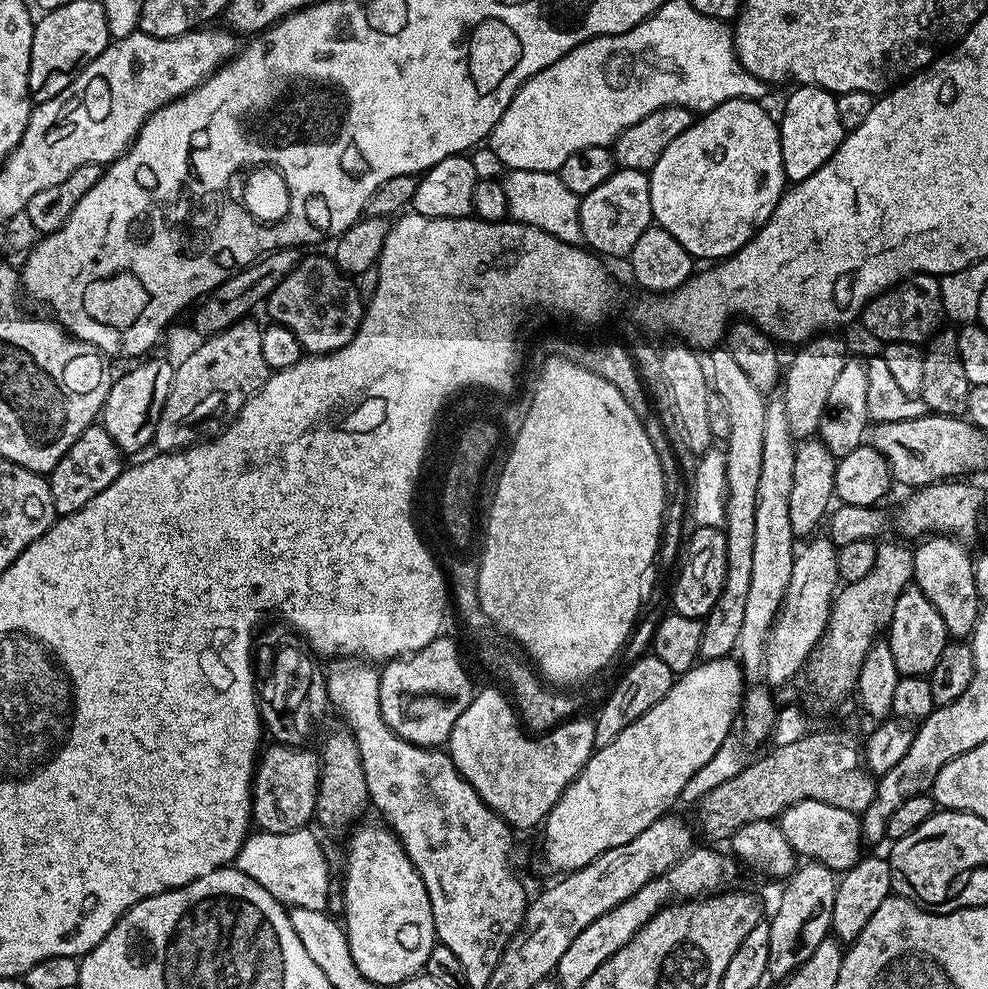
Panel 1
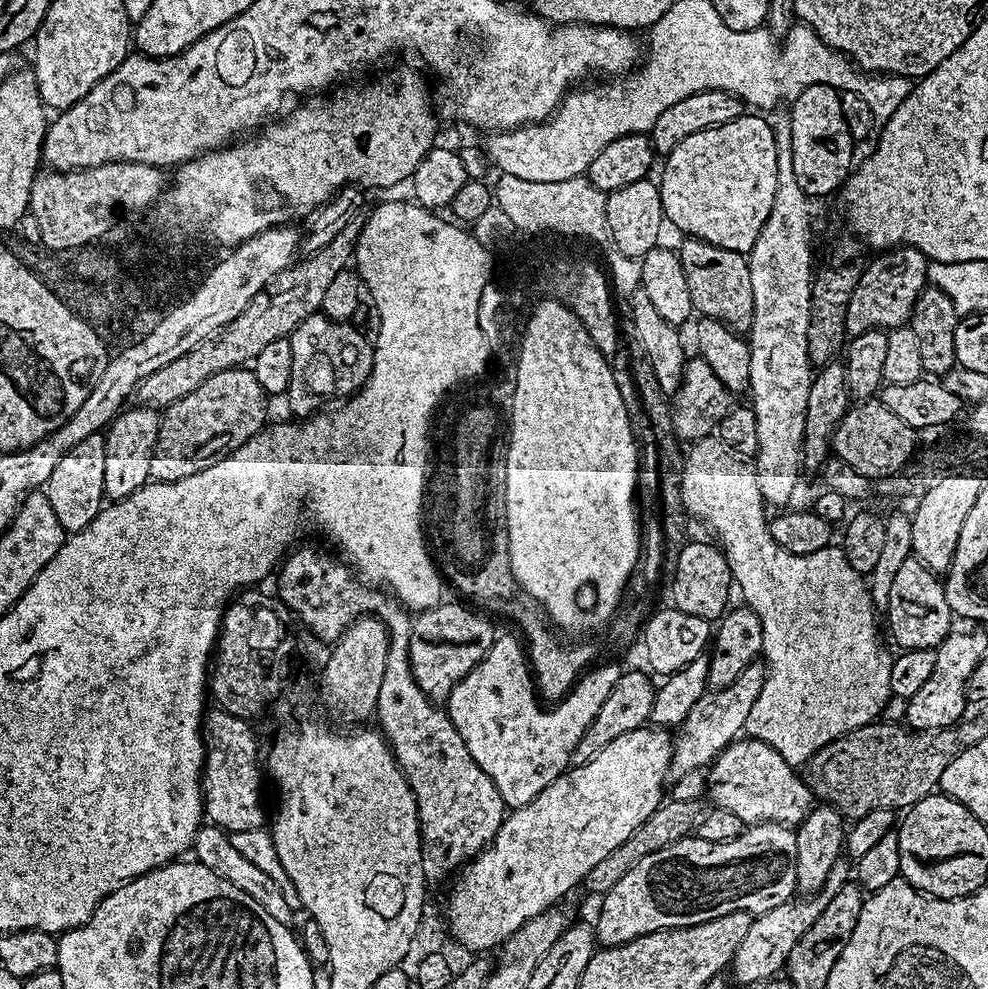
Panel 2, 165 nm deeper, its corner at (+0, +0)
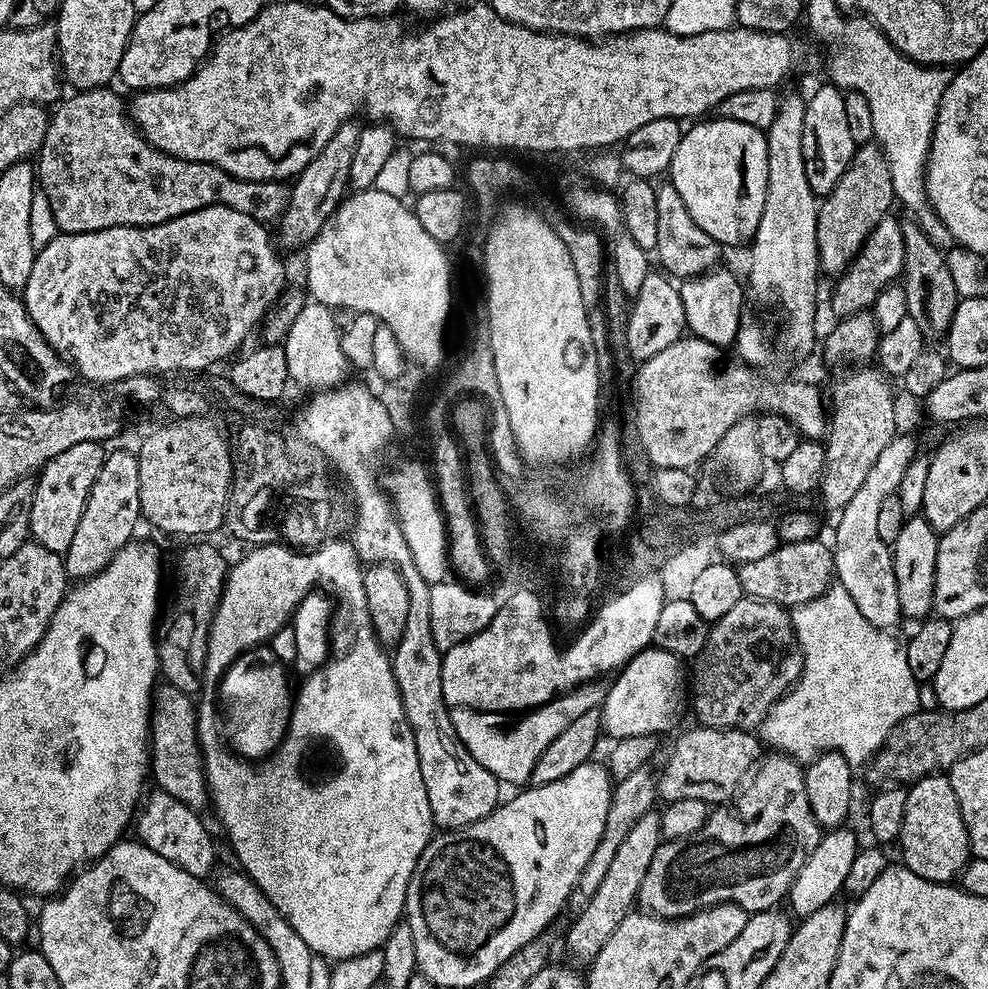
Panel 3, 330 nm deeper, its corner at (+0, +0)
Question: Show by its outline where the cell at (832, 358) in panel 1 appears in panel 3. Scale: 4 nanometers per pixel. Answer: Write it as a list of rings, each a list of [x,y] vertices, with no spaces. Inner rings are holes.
[[[875,142],[859,145],[856,153],[850,158],[850,166],[846,166],[842,178],[838,178],[838,186],[834,186],[834,190],[830,190],[827,196],[819,201],[816,209],[816,241],[820,251],[820,272],[829,278],[835,278],[848,271],[862,250],[864,239],[871,234],[874,226],[878,226],[878,222],[882,222],[884,216],[893,211],[892,204],[894,208],[895,200],[894,182],[890,182],[890,166],[886,162],[884,151]]]

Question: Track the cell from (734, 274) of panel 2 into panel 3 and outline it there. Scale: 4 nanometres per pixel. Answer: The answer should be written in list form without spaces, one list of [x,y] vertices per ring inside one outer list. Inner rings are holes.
[[[657,183],[656,197],[658,198],[658,242],[654,256],[655,259],[660,259],[659,267],[669,277],[680,276],[681,281],[686,281],[692,276],[701,276],[702,273],[717,267],[721,263],[722,246],[714,238],[710,238],[710,234],[706,234],[706,230],[702,230],[702,226],[698,226],[694,218],[690,218],[690,210],[686,210],[686,202],[682,202],[678,190],[674,190],[672,183]]]

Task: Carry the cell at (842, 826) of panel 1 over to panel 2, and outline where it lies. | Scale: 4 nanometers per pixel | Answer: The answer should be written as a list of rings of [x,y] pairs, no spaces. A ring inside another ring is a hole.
[[[737,738],[717,754],[707,769],[708,796],[715,807],[738,814],[745,826],[783,824],[798,826],[814,807],[814,797],[797,769],[766,742]]]

